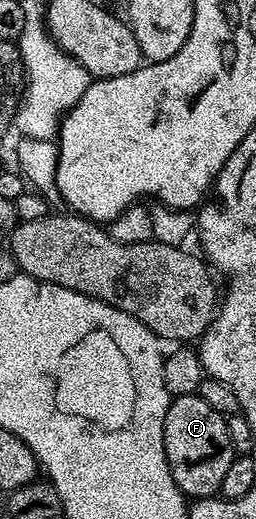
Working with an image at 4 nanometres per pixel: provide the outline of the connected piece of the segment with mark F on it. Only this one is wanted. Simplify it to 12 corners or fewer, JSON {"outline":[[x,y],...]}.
{"outline":[[171,398],[164,453],[191,500],[222,490],[236,457],[227,416]]}

